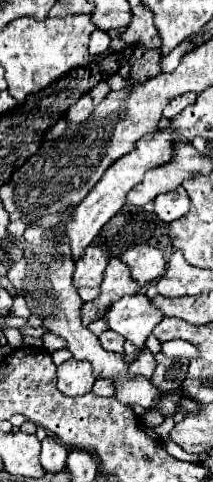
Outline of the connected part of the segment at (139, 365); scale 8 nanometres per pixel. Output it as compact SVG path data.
M143 349L143 351L137 355L137 359L131 363L131 367L129 367L129 373L131 373L131 375L135 375L135 377L145 377L145 379L151 379L153 371L155 371L155 359L153 359L153 355L151 355L147 349Z

